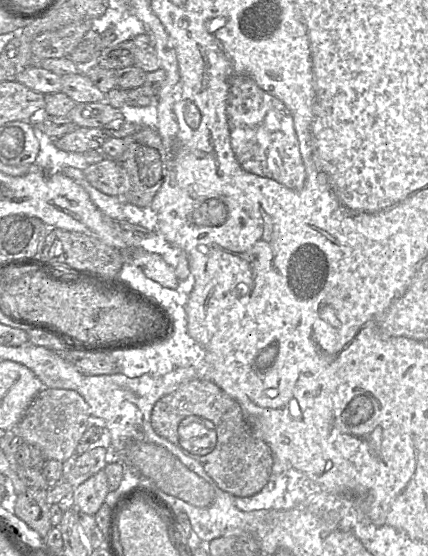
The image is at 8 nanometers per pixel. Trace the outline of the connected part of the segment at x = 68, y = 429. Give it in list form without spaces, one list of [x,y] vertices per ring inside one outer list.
[[[44,387],[27,408],[18,428],[23,442],[39,448],[46,460],[65,462],[75,454],[81,437],[92,423],[91,409],[77,391]]]

